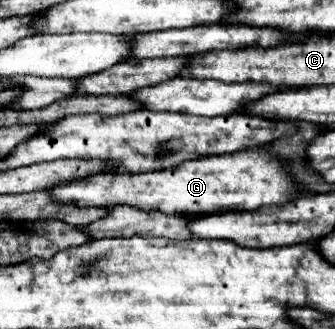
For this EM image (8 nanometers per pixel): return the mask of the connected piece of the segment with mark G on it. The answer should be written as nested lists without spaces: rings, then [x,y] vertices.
[[[264,148],[254,150],[242,150],[234,154],[222,154],[212,158],[200,158],[196,162],[184,162],[176,166],[176,170],[158,170],[152,174],[96,174],[96,178],[80,178],[80,182],[64,182],[64,186],[52,186],[46,190],[54,202],[60,204],[72,204],[78,208],[112,208],[120,204],[128,204],[132,208],[144,210],[144,212],[162,212],[172,216],[202,216],[202,214],[222,214],[228,210],[256,210],[260,206],[270,204],[284,204],[288,198],[296,192],[296,186],[288,174],[288,170],[276,160],[276,156],[268,154]]]

